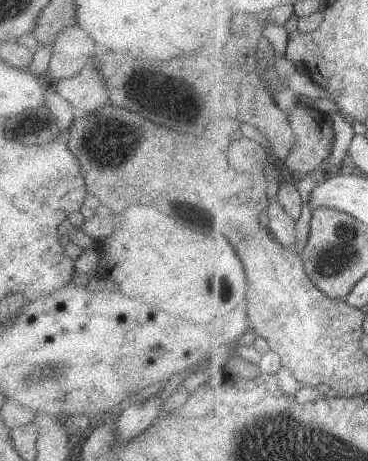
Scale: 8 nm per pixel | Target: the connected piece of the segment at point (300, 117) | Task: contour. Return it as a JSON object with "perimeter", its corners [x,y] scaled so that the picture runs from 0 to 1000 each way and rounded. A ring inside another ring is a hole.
{"perimeter":[[[810,226],[785,243],[785,249],[791,275],[783,291],[791,299],[796,299],[791,291],[804,293],[804,310],[793,315],[793,323],[788,323],[777,343],[769,345],[769,354],[788,375],[802,377],[802,382],[821,384],[826,377],[859,375],[859,371],[875,364],[875,349],[897,332],[910,330],[908,306],[913,306],[913,289],[908,289],[908,280],[902,278],[902,258],[886,243],[872,243],[864,236],[832,236]]]}

